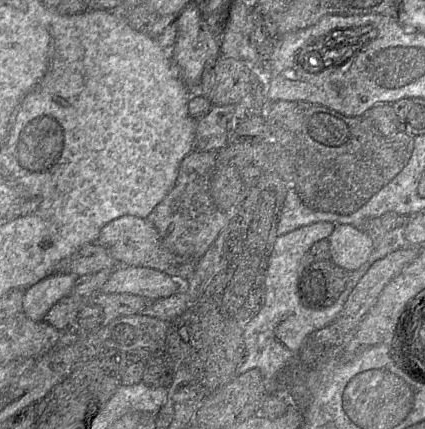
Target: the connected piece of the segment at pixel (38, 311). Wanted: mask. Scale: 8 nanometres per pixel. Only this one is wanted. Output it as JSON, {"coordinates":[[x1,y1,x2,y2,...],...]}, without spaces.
{"coordinates":[[55,272,26,288,22,298,25,315,33,321,43,321,56,302,70,295,77,276]]}

